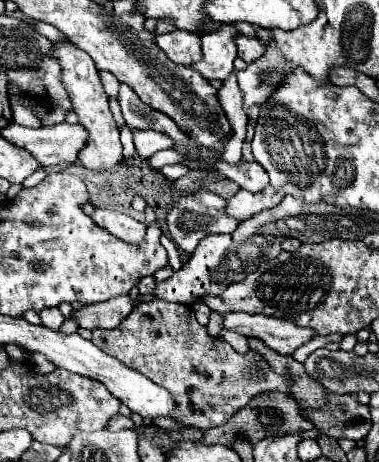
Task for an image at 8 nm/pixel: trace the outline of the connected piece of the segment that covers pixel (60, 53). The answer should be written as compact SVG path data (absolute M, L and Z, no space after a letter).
M60 40L52 44L52 58L58 60L60 70L62 70L62 86L68 92L68 98L72 102L72 112L78 114L78 124L84 126L84 130L88 132L86 144L78 154L78 162L86 168L92 170L102 170L102 172L110 172L112 168L120 166L122 160L122 144L120 144L120 134L118 134L118 126L112 118L112 112L108 108L108 96L104 94L104 88L100 84L98 78L98 70L92 64L92 58L88 58L80 48L76 48L74 44L70 44L68 40Z

